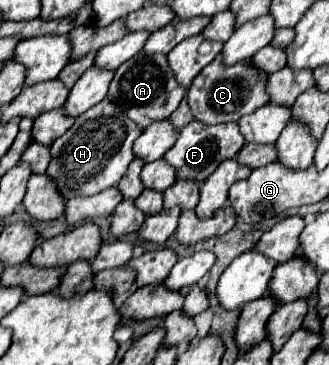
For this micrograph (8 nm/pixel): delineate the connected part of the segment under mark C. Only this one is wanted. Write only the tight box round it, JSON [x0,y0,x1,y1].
[188,54,268,124]

